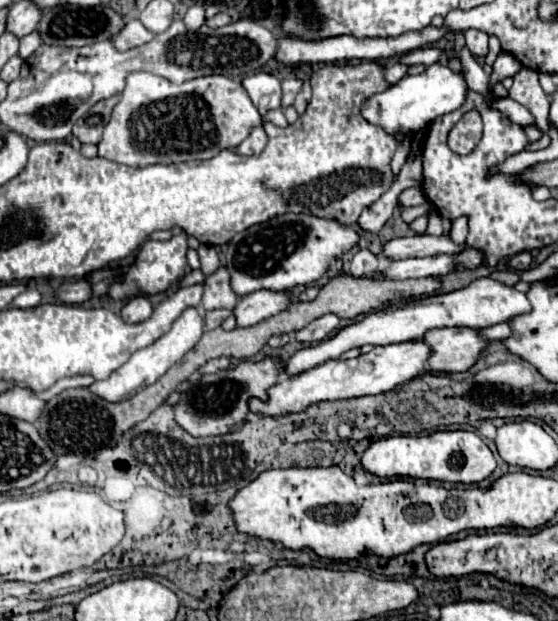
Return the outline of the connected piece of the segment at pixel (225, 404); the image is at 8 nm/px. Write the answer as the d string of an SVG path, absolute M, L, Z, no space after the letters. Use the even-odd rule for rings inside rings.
M266 356L258 364L244 360L234 368L216 374L204 374L196 384L188 384L182 390L178 390L174 398L174 420L182 430L186 430L194 438L224 436L236 432L236 428L246 420L250 412L248 402L252 398L266 402L268 388L278 384L284 368L286 368L286 360L278 356Z

